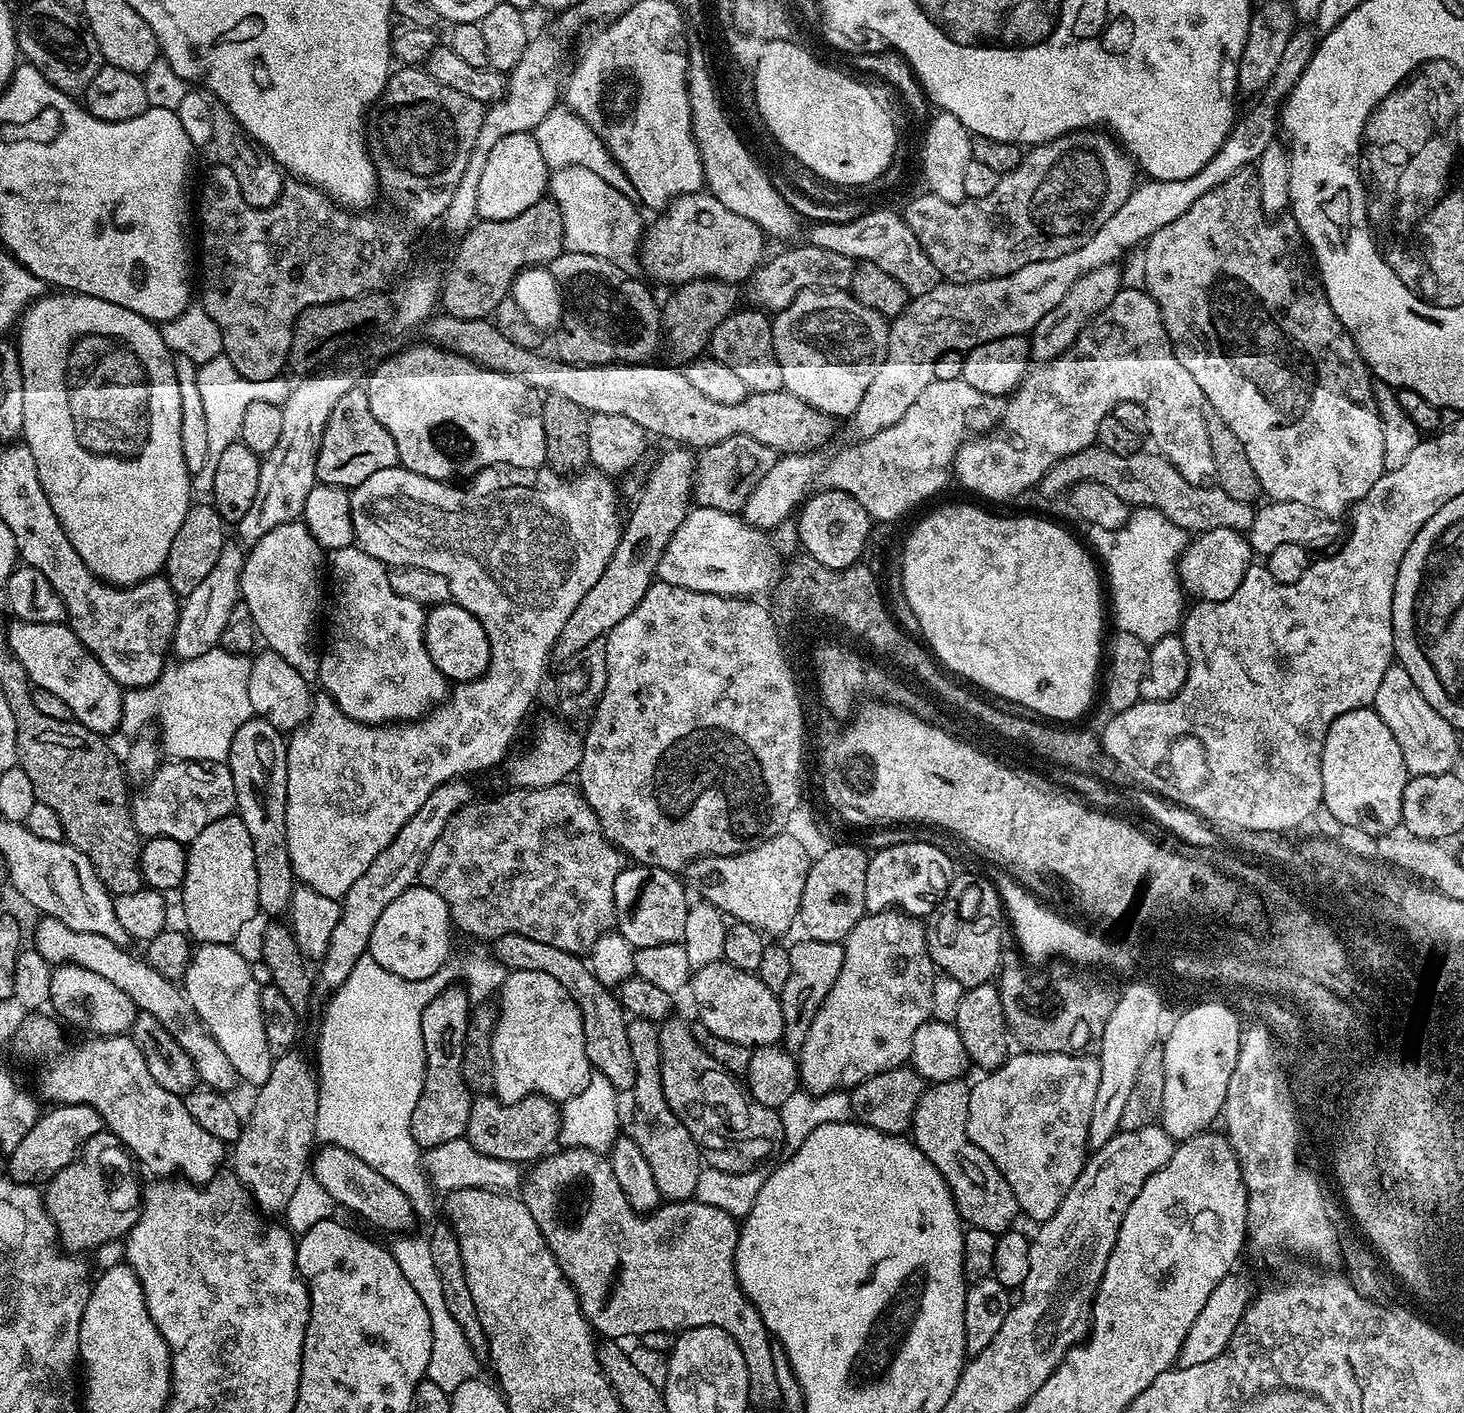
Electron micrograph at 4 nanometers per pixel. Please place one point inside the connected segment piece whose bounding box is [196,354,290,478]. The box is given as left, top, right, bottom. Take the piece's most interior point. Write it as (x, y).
(225, 394)

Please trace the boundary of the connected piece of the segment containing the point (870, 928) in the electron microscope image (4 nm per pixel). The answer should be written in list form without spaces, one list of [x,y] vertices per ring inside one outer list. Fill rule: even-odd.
[[[889,910],[868,912],[856,923],[854,930],[850,930],[843,941],[842,970],[798,1050],[803,1091],[820,1096],[851,1090],[874,1074],[909,1063],[914,1034],[918,1034],[918,1026],[925,1024],[932,1015],[934,982],[938,975],[933,953],[932,956],[928,953],[928,940],[920,924],[923,923],[917,917],[903,910]]]

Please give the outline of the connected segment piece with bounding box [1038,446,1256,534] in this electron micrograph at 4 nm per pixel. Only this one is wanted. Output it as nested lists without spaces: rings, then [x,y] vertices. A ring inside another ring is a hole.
[[[1099,446],[1078,450],[1078,454],[1070,454],[1066,458],[1062,458],[1040,479],[1038,492],[1041,492],[1044,496],[1056,496],[1059,492],[1067,493],[1075,484],[1081,484],[1084,480],[1096,482],[1110,490],[1114,490],[1114,494],[1121,496],[1125,504],[1129,506],[1158,508],[1160,513],[1171,524],[1177,524],[1179,528],[1183,528],[1185,533],[1188,534],[1199,534],[1210,530],[1218,530],[1219,528],[1247,533],[1249,526],[1254,522],[1254,514],[1256,513],[1256,508],[1253,505],[1230,498],[1230,494],[1226,494],[1226,490],[1222,490],[1218,486],[1203,486],[1186,482],[1186,478],[1182,478],[1182,474],[1178,474],[1176,467],[1155,450],[1149,450],[1149,452],[1141,450],[1133,456],[1110,454],[1110,450]]]

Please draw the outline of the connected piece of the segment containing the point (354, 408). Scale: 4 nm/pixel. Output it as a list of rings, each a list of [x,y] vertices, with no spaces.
[[[354,386],[334,406],[322,434],[322,442],[316,458],[316,479],[321,484],[351,490],[358,487],[370,474],[387,472],[400,464],[398,446],[390,432],[374,418],[370,410],[367,391]]]

